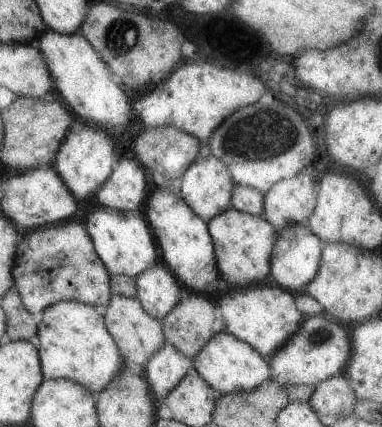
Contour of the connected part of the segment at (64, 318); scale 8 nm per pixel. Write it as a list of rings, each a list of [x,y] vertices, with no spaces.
[[[65,300],[45,308],[38,319],[35,342],[39,342],[37,350],[44,379],[69,378],[97,395],[125,368],[125,359],[105,326],[102,308]]]

